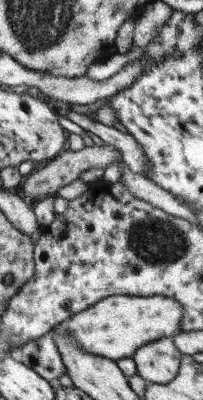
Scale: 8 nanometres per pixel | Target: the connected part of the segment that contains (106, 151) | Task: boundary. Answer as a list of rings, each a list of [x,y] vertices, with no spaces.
[[[94,145],[79,151],[61,152],[50,163],[30,174],[21,184],[19,193],[27,200],[54,195],[60,188],[77,181],[79,176],[93,168],[105,169],[109,164],[122,164],[121,151],[111,145]]]

